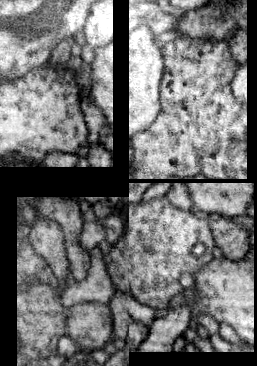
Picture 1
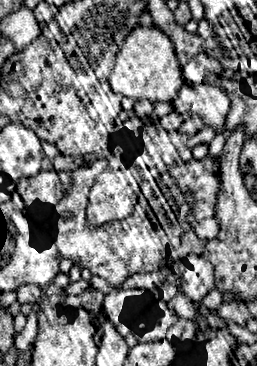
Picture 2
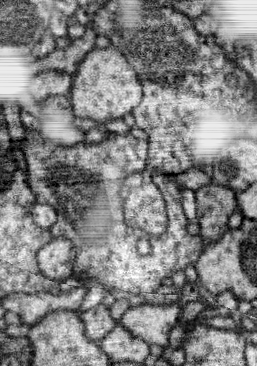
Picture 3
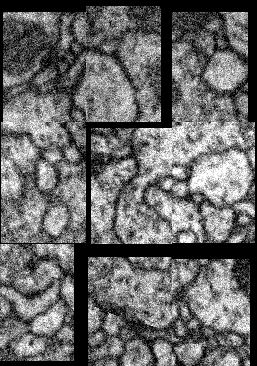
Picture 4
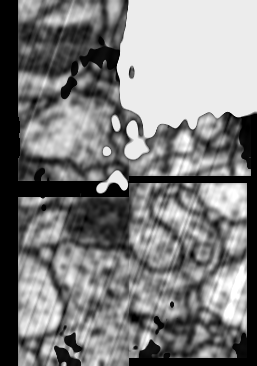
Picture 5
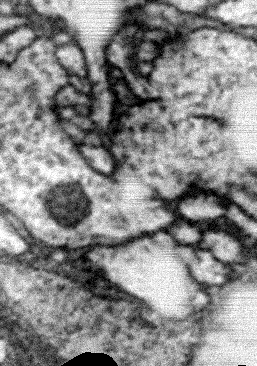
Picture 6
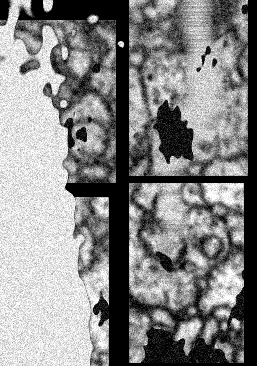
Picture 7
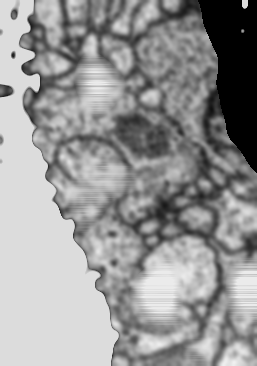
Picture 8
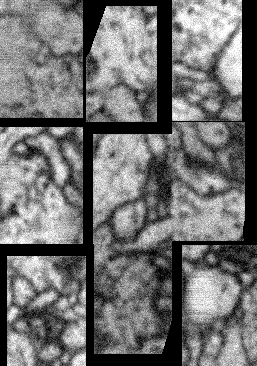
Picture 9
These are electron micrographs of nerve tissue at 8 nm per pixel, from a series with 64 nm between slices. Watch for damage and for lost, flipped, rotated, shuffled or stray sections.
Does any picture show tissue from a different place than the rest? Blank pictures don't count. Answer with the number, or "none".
6

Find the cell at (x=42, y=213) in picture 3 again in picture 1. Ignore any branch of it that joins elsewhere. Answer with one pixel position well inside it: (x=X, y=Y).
(x=94, y=234)

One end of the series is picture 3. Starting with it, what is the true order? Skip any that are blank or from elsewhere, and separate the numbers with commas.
3, 2, 8, 4, 5, 7, 1, 9

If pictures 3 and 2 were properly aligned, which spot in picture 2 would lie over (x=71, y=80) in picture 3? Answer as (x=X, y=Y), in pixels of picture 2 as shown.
(x=183, y=64)

